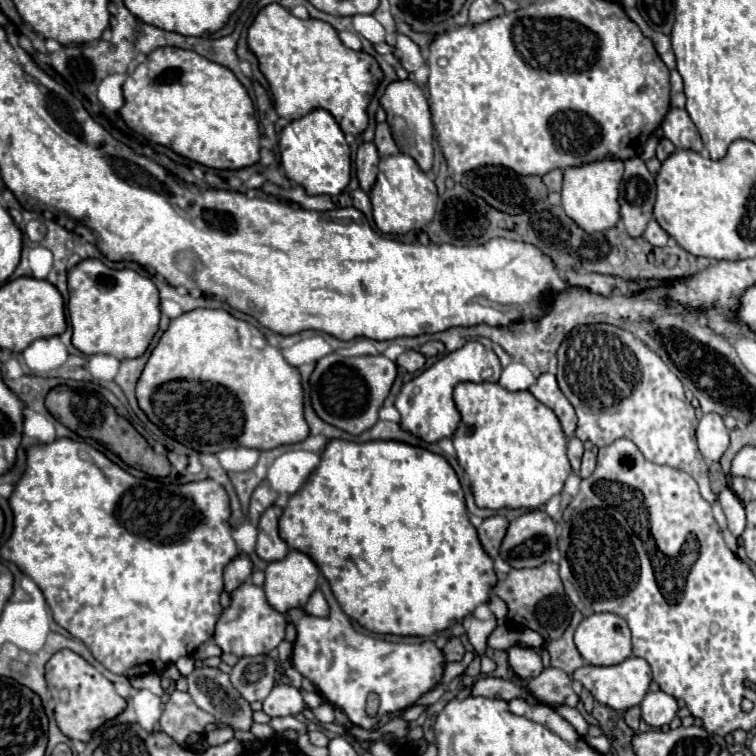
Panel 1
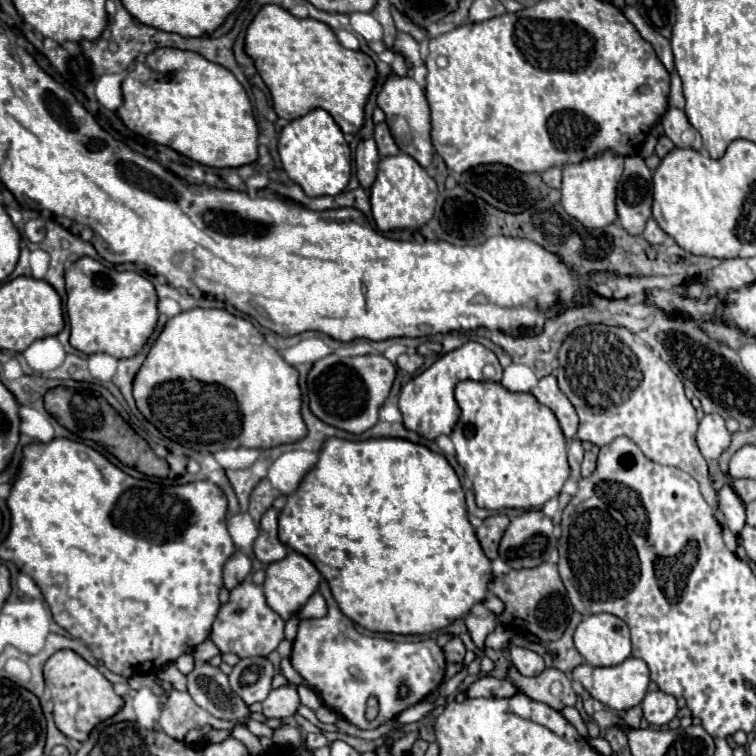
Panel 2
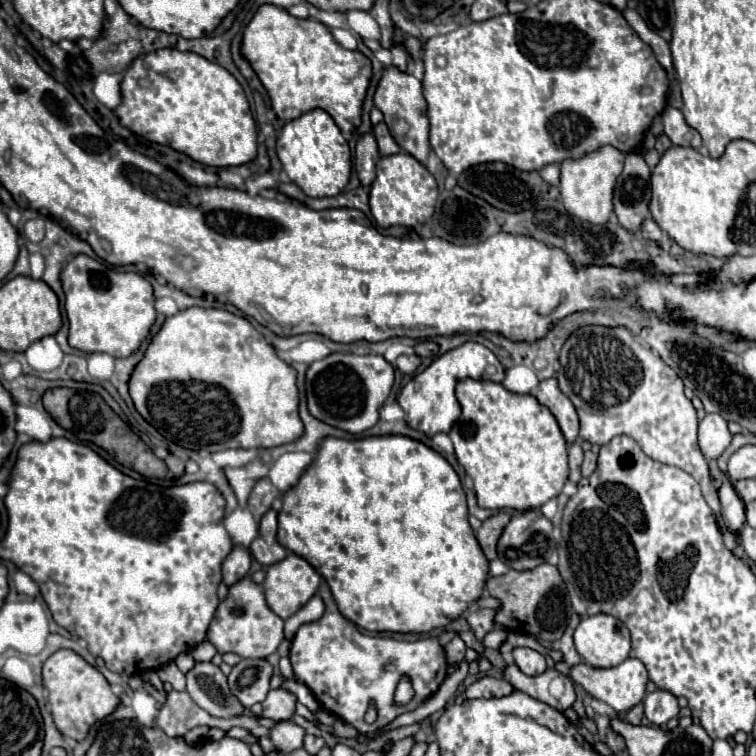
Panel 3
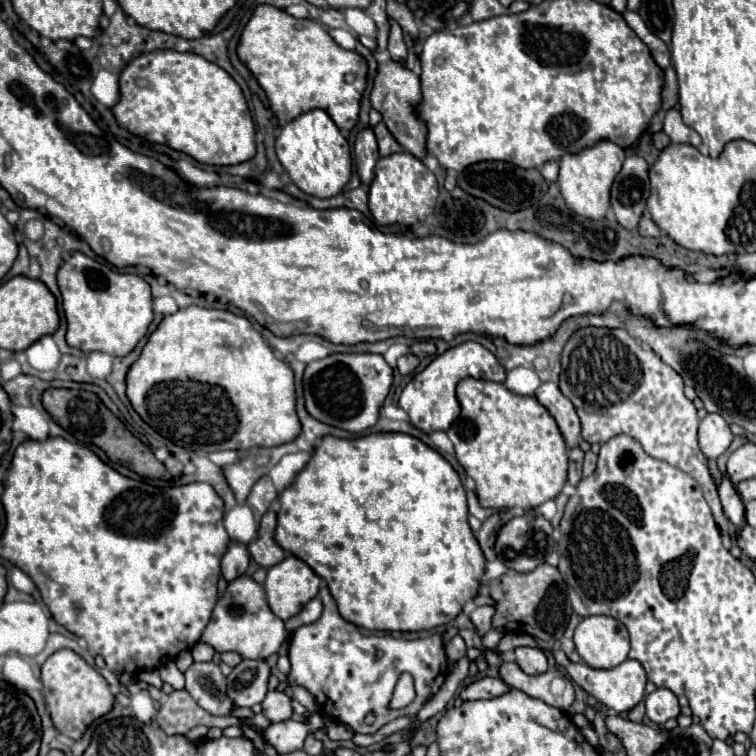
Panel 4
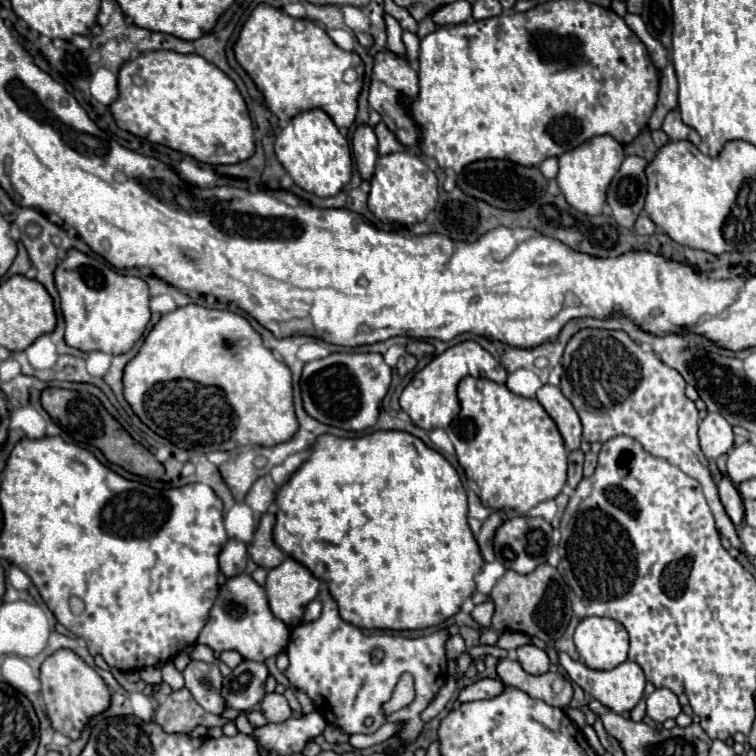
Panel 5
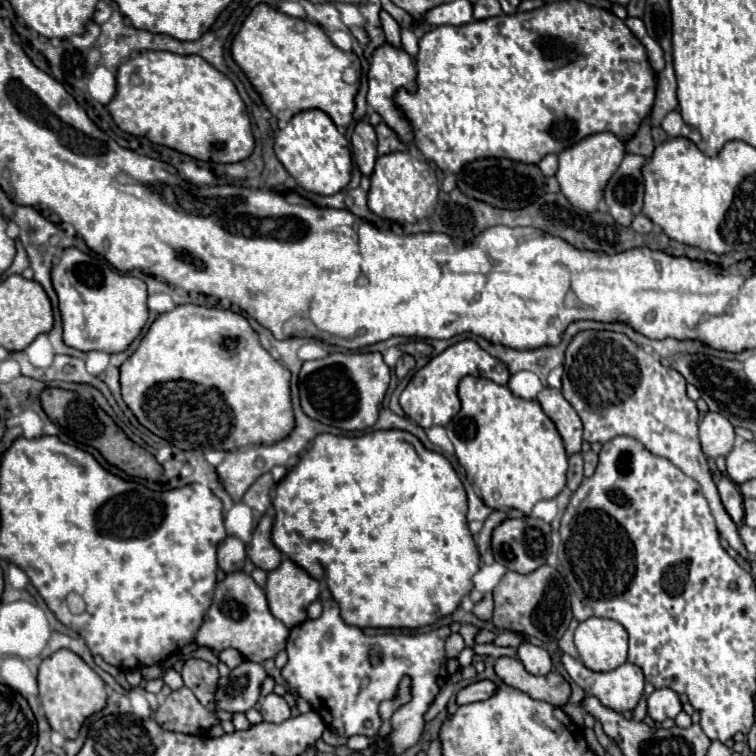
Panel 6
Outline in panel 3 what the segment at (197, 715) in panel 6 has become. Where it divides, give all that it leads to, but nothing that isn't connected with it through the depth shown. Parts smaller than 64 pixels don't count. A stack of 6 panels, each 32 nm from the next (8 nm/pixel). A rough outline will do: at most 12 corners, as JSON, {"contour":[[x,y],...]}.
{"contour":[[172,690],[156,724],[174,738],[196,726],[244,726],[266,736],[252,716],[224,720],[204,712],[188,692]]}

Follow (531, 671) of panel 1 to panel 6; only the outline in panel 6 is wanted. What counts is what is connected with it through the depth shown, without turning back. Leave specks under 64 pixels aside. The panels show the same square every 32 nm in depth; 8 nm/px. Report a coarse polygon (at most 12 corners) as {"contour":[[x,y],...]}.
{"contour":[[526,642],[518,660],[530,674],[548,674],[552,660],[544,648]]}

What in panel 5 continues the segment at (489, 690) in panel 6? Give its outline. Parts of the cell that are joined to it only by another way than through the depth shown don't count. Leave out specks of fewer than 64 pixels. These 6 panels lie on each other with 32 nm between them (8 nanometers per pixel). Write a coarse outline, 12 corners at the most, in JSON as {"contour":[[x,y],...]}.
{"contour":[[482,678],[460,690],[460,702],[494,698],[502,680]]}

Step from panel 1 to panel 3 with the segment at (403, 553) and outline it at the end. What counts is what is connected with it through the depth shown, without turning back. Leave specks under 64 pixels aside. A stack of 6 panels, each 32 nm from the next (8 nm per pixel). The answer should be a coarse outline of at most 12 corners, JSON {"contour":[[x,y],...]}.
{"contour":[[324,438],[278,542],[370,632],[430,632],[488,580],[446,458]]}

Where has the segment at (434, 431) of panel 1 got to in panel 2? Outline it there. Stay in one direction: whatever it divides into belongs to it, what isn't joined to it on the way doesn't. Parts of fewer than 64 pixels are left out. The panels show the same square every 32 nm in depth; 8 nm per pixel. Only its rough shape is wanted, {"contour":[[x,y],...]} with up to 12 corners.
{"contour":[[478,342],[444,354],[402,388],[404,428],[426,440],[460,418],[454,386],[500,382]]}

